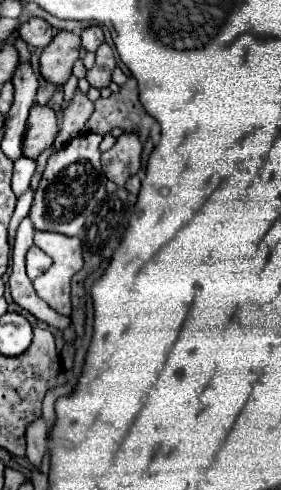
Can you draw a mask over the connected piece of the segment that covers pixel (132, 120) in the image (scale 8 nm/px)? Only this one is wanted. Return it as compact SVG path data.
M128 78L118 94L98 98L94 106L96 110L86 122L86 132L96 132L104 136L112 128L122 128L124 132L136 132L142 140L146 140L150 128L156 122L152 116L146 114L140 104L134 78Z

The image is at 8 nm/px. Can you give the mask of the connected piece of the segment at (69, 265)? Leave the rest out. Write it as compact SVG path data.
M36 232L34 234L34 244L38 248L42 248L50 258L52 258L52 266L48 268L48 272L44 272L42 276L38 276L34 280L34 290L36 294L50 304L50 308L54 308L58 314L70 316L72 306L70 306L70 280L72 276L82 268L82 250L80 250L80 240L78 238L70 238L70 236L62 236L56 232Z

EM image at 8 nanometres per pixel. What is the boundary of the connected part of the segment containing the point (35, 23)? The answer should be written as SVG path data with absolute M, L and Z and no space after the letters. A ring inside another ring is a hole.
M30 18L30 20L26 20L20 26L18 34L22 36L22 40L26 44L32 44L34 48L44 48L46 44L50 44L50 40L54 36L52 26L46 20L42 20L42 18Z

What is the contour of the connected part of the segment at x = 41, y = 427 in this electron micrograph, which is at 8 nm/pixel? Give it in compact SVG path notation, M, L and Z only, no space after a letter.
M36 418L26 426L26 458L34 464L40 466L42 456L48 446L48 424L42 418Z

